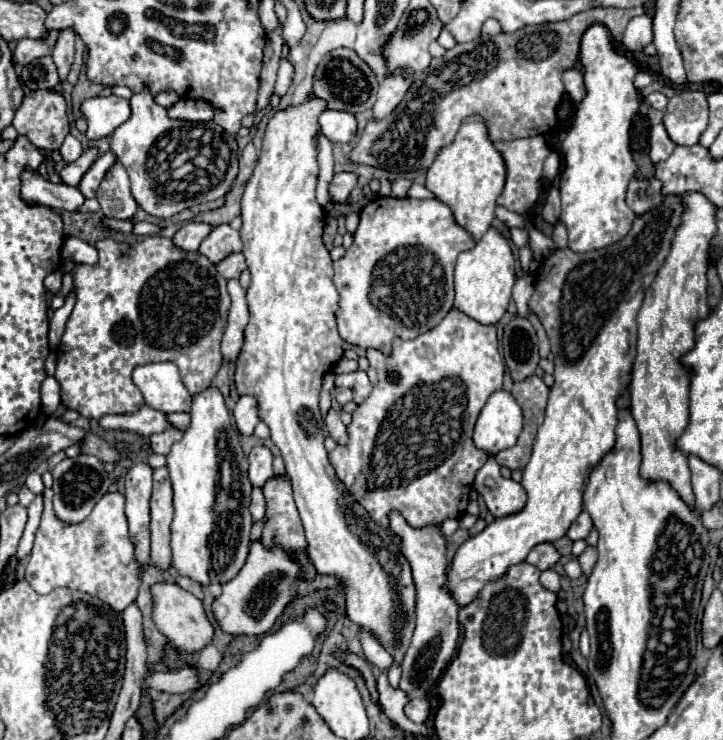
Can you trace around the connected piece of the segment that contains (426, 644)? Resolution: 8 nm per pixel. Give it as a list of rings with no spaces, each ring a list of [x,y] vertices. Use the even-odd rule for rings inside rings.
[[[391,512],[389,518],[391,518],[391,532],[401,538],[401,552],[411,564],[413,580],[417,586],[417,626],[415,626],[411,644],[403,656],[403,664],[401,664],[403,674],[401,674],[399,688],[409,696],[409,702],[405,704],[407,718],[413,722],[425,722],[431,710],[429,692],[437,686],[443,670],[449,666],[457,650],[459,606],[455,604],[451,594],[443,588],[447,580],[447,560],[445,560],[447,542],[445,542],[441,528],[427,526],[427,528],[415,530],[397,512]]]

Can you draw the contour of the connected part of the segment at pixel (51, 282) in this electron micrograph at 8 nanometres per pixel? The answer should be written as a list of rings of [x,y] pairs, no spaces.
[[[55,271],[49,274],[44,280],[44,285],[52,294],[59,292],[62,285],[62,272]]]

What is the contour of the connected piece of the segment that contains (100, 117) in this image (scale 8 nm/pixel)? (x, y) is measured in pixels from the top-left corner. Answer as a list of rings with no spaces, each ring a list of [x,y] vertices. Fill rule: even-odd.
[[[95,96],[87,98],[81,104],[81,114],[87,120],[87,138],[99,140],[111,136],[117,126],[121,126],[131,116],[129,100],[119,96]]]

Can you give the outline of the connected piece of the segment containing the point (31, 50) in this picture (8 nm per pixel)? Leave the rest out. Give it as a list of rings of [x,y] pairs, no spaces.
[[[49,30],[45,38],[41,40],[33,40],[33,38],[23,38],[19,40],[15,52],[13,52],[13,58],[15,62],[19,64],[29,64],[31,60],[35,58],[41,58],[41,56],[47,56],[53,52],[55,44],[57,44],[57,36],[59,36],[59,30]]]

